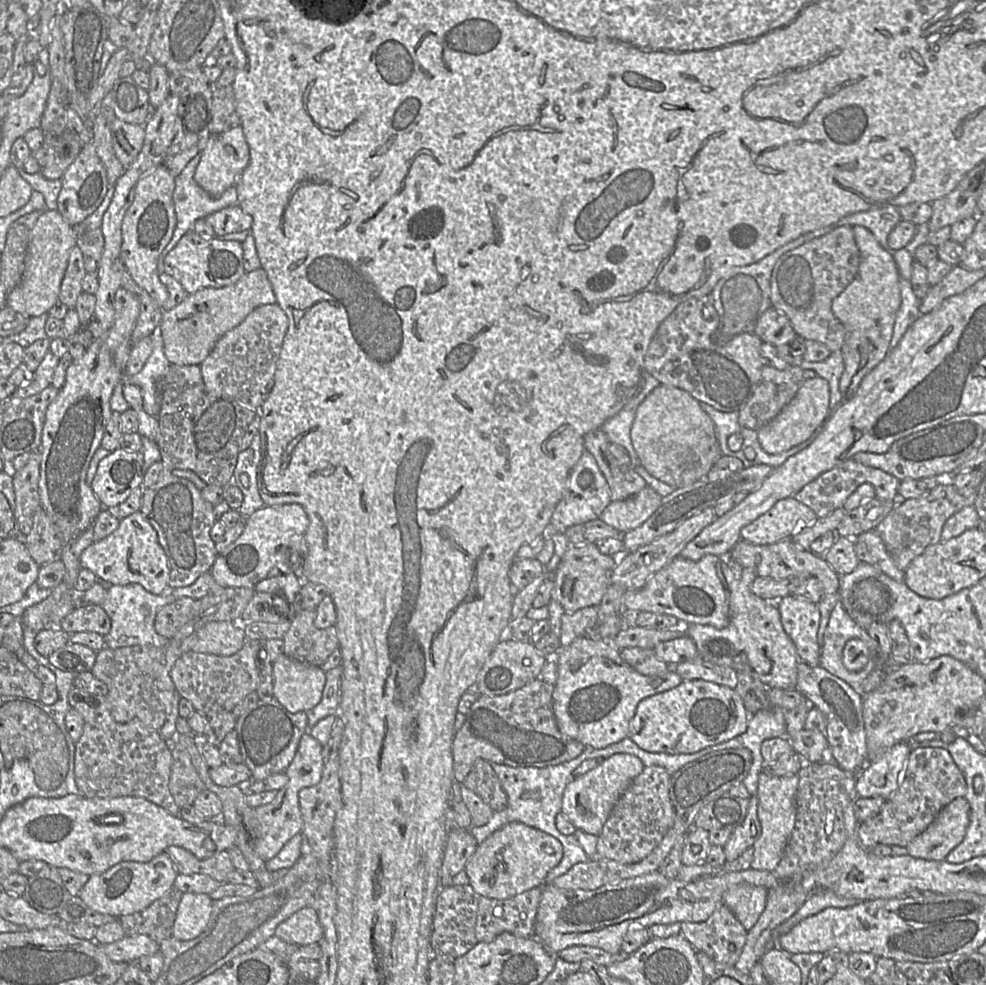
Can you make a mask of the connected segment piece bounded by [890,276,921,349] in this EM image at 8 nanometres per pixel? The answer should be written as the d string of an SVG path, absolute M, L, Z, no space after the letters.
M900 276L899 288L901 295L901 304L896 314L893 327L890 348L895 348L907 329L919 318L920 299L916 297L912 290L911 283Z

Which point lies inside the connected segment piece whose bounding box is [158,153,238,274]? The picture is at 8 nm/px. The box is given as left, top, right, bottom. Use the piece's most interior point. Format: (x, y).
(191, 202)

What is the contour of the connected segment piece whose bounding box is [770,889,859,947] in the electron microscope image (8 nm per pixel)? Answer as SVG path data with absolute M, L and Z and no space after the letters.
M817 889L813 891L803 905L790 918L774 929L770 947L777 947L779 937L788 933L805 918L827 907L848 907L858 902L859 900L856 898L839 896L831 890Z

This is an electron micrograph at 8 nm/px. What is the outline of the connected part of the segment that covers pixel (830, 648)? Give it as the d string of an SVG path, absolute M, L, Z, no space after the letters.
M838 600L824 633L819 665L846 683L857 683L867 677L877 665L877 656L871 655L867 665L856 672L847 670L842 662L842 653L847 641L855 638L865 642L865 633L867 631L848 615L841 600Z

